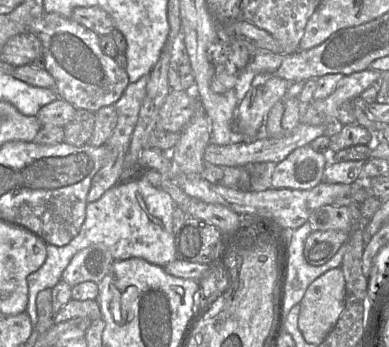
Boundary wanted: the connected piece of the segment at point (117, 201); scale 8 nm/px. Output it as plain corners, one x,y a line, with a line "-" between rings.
126,180
106,191
101,198
87,203
86,215
81,229
67,245
57,247
47,244
47,257
43,265
27,277
28,303
26,312
31,324
37,323
36,298
44,289
52,289
60,280
72,258
82,249
96,243
103,244
113,259
141,258
164,267
174,261
175,234
172,230
175,203
170,195
147,180

